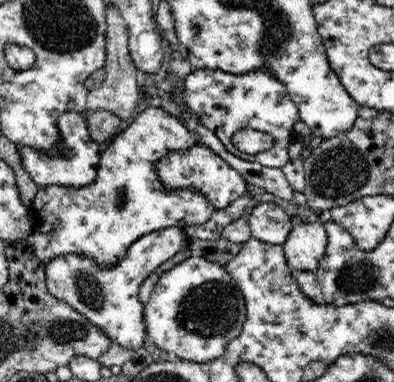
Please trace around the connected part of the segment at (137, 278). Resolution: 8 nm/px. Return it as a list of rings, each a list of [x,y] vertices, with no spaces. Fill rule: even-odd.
[[[169,227],[142,236],[128,248],[128,254],[113,268],[98,268],[92,260],[69,253],[44,264],[48,292],[72,305],[77,312],[87,316],[115,344],[137,350],[145,342],[144,304],[140,301],[139,287],[143,280],[160,264],[176,255],[186,243],[184,229]]]

